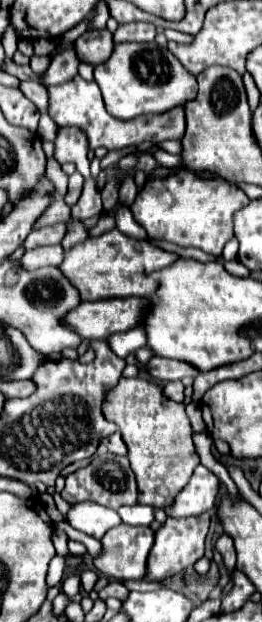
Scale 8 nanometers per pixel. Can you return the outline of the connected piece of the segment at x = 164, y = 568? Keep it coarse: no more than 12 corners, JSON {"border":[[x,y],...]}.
{"border":[[209,513],[169,517],[155,531],[147,577],[181,573],[203,557]]}

